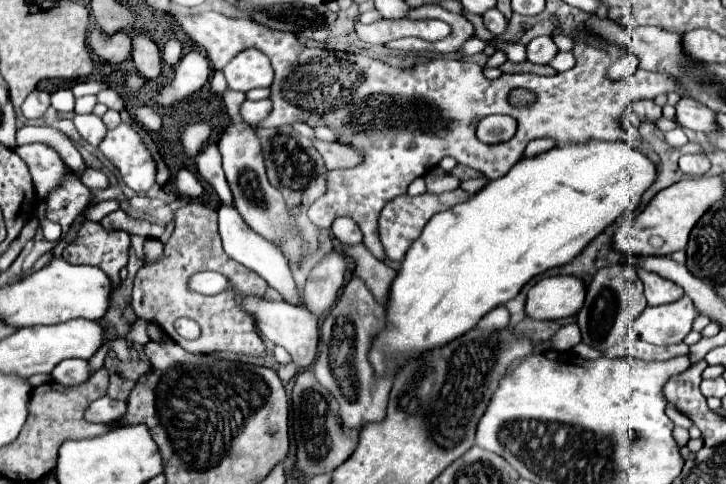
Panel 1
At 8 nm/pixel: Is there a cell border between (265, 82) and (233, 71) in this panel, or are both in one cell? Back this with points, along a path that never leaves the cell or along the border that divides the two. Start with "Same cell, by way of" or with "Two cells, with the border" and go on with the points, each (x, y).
Same cell, by way of (249, 71)

